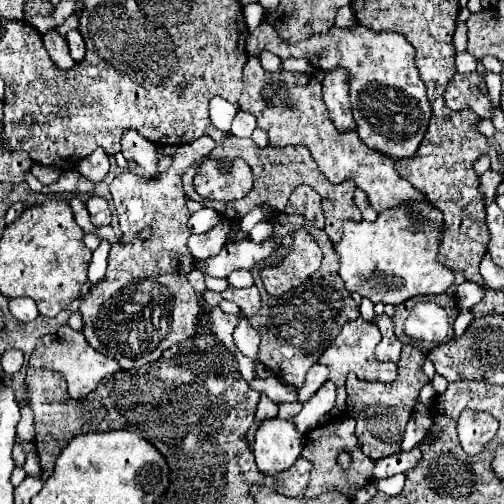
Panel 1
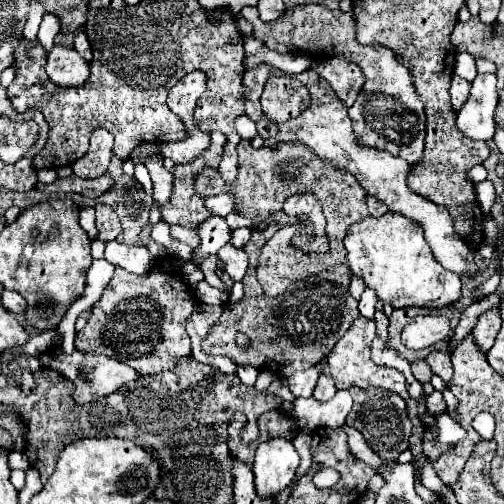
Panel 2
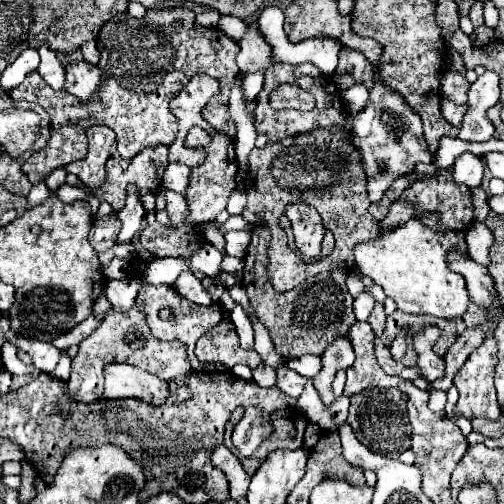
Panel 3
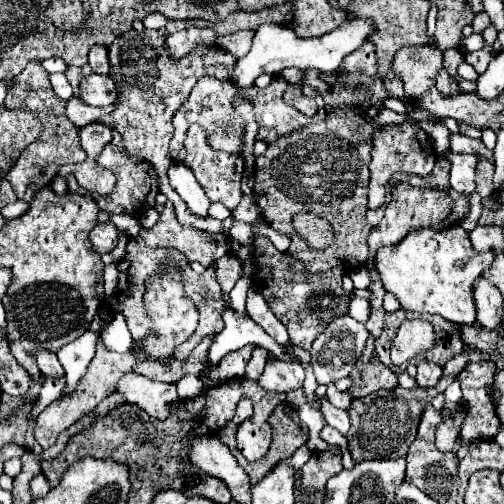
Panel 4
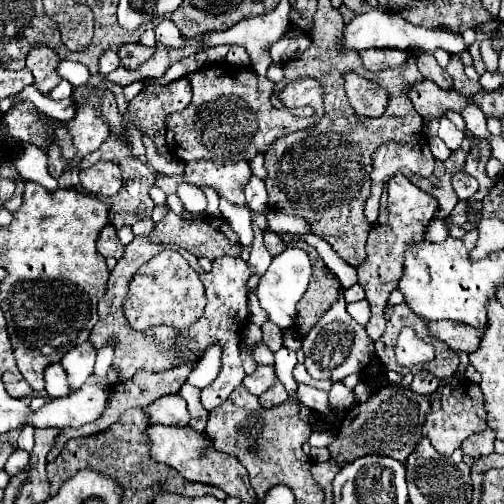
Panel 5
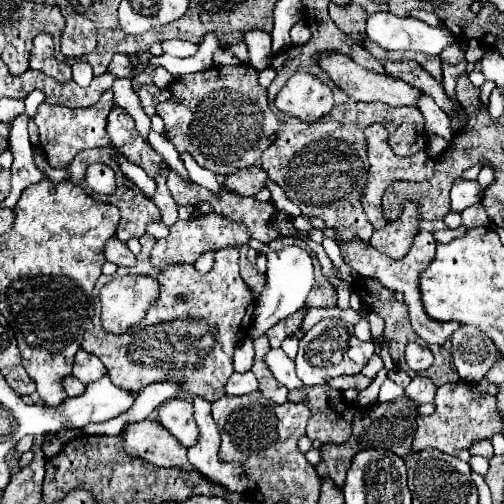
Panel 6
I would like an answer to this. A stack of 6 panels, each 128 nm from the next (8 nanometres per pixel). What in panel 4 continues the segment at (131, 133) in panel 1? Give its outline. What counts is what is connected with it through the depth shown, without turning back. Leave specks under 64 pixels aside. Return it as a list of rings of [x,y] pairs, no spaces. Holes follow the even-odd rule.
[[[170,200],[164,204],[158,222],[148,230],[142,228],[140,236],[152,248],[156,246],[178,248],[182,254],[186,254],[190,262],[200,262],[204,266],[214,264],[218,256],[228,254],[230,249],[226,234],[210,234],[210,232],[196,230],[192,226],[182,226],[176,220],[174,206]]]

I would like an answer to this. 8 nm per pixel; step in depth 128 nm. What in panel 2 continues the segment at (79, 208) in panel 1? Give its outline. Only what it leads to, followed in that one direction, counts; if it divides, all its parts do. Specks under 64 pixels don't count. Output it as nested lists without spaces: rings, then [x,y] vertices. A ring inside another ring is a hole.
[[[82,208],[80,210],[80,226],[86,230],[86,234],[94,240],[96,238],[96,226],[94,226],[94,208]]]

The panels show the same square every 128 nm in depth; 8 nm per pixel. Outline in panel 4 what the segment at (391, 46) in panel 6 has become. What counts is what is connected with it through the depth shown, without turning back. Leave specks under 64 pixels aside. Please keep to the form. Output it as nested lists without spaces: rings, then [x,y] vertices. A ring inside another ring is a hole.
[[[354,18],[354,20],[346,20],[342,26],[338,26],[336,30],[320,36],[320,38],[300,38],[292,32],[292,28],[280,26],[280,24],[262,24],[258,28],[258,32],[254,34],[254,44],[250,48],[250,52],[240,58],[236,62],[236,70],[234,70],[234,84],[238,88],[248,88],[254,84],[254,80],[264,74],[264,72],[280,72],[284,68],[316,68],[320,72],[332,74],[344,56],[348,56],[348,52],[354,52],[356,48],[360,48],[364,42],[368,42],[370,34],[376,32],[376,24],[374,20],[368,18]],[[470,34],[470,36],[462,36],[462,38],[460,38],[458,48],[460,48],[462,52],[474,52],[474,50],[484,48],[482,34]]]

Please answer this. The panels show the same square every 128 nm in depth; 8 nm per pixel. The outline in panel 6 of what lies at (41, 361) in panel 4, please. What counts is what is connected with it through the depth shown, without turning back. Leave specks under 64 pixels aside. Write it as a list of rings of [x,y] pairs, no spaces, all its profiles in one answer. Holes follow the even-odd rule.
[[[68,376],[68,378],[64,380],[64,388],[66,388],[66,394],[68,394],[68,396],[80,396],[80,392],[84,392],[86,384],[80,382],[80,380],[76,380],[74,376]]]

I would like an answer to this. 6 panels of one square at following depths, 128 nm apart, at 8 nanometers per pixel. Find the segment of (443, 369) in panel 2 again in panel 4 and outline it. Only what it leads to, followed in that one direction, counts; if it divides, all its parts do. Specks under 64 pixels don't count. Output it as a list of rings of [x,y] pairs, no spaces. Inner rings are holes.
[[[418,364],[418,374],[416,374],[416,382],[420,388],[432,388],[438,384],[442,376],[440,366],[436,364]]]

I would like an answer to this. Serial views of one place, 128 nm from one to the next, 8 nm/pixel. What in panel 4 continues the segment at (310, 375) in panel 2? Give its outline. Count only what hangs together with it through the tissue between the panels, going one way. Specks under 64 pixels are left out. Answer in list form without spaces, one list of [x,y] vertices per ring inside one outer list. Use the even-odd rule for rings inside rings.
[[[268,362],[258,384],[268,392],[288,392],[300,388],[304,382],[304,368],[300,364],[290,362]]]

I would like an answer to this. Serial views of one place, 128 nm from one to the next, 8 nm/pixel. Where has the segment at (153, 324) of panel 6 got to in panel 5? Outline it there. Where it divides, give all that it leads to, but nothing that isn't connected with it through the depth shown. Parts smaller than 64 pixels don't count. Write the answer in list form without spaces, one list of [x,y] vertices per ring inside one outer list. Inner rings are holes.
[[[135,236],[134,240],[126,246],[124,258],[116,264],[116,268],[110,272],[110,280],[106,286],[106,294],[104,298],[98,302],[98,324],[92,328],[90,332],[90,344],[98,350],[104,344],[114,344],[114,362],[112,368],[118,372],[118,382],[124,384],[128,380],[132,380],[132,376],[136,374],[134,370],[144,370],[144,372],[166,372],[170,368],[176,368],[184,362],[196,362],[202,358],[204,350],[212,344],[220,344],[222,346],[222,368],[218,378],[202,390],[202,404],[206,410],[212,410],[216,406],[220,406],[234,388],[240,386],[242,378],[244,378],[244,368],[242,368],[242,360],[240,360],[240,332],[244,330],[244,326],[248,324],[248,290],[246,290],[246,282],[250,278],[250,270],[246,268],[242,258],[232,258],[232,256],[220,256],[214,260],[212,270],[210,272],[202,272],[198,266],[198,260],[192,254],[182,250],[174,245],[154,244],[149,238],[143,236]],[[164,248],[171,248],[180,252],[180,254],[188,260],[198,274],[200,280],[206,288],[206,308],[204,308],[204,316],[200,320],[196,320],[196,324],[192,324],[192,328],[186,328],[184,332],[176,332],[174,328],[148,328],[142,332],[132,330],[122,314],[122,300],[128,288],[128,280],[134,276],[136,268],[140,268],[142,264],[146,264],[152,256],[156,256],[158,252],[162,252]]]

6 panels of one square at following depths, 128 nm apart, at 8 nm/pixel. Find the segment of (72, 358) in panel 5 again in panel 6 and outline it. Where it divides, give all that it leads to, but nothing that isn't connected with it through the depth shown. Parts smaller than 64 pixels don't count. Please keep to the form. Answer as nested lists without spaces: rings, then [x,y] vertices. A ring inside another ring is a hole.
[[[82,348],[78,350],[76,360],[74,360],[74,372],[72,372],[76,378],[80,378],[84,384],[90,384],[92,380],[98,380],[100,376],[104,376],[106,372],[108,370],[94,354],[84,352]]]

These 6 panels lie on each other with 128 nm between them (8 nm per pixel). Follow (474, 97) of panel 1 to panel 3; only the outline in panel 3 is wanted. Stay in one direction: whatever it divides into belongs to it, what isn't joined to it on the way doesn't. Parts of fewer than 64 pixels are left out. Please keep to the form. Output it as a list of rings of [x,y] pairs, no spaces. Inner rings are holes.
[[[446,72],[444,82],[440,82],[440,94],[456,104],[464,104],[468,100],[470,82],[458,72]]]

